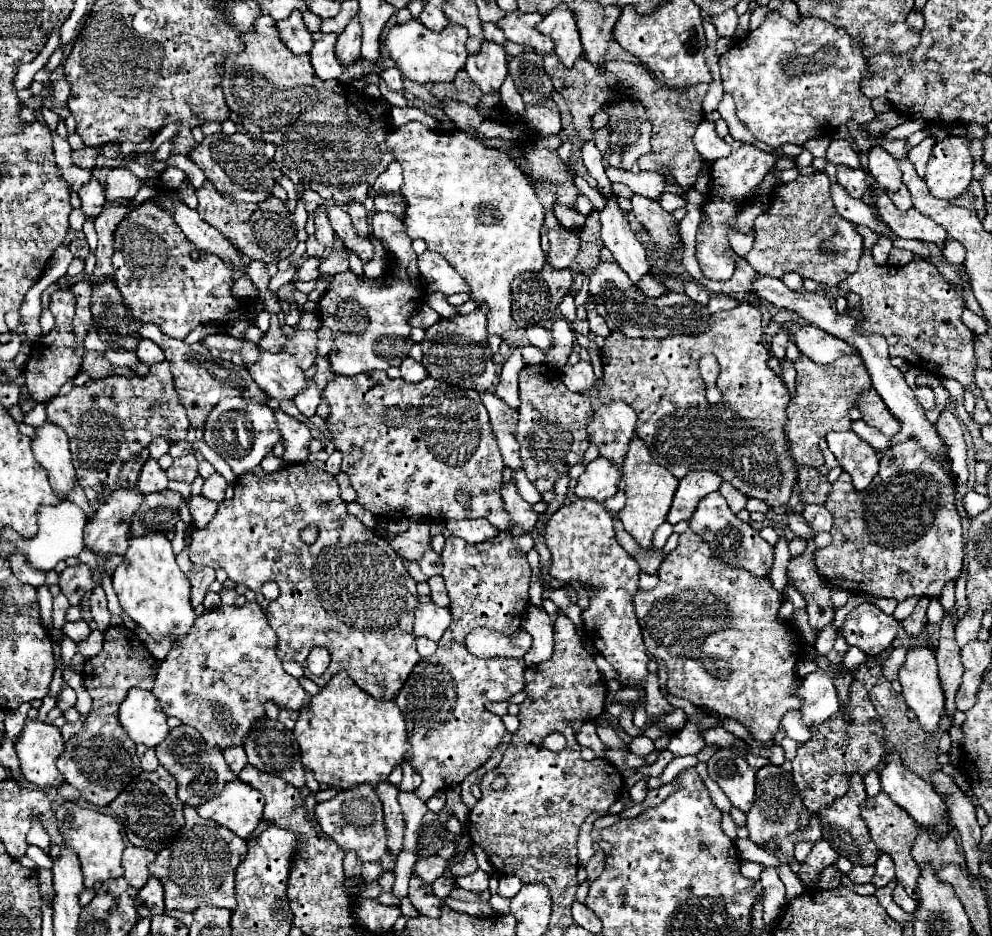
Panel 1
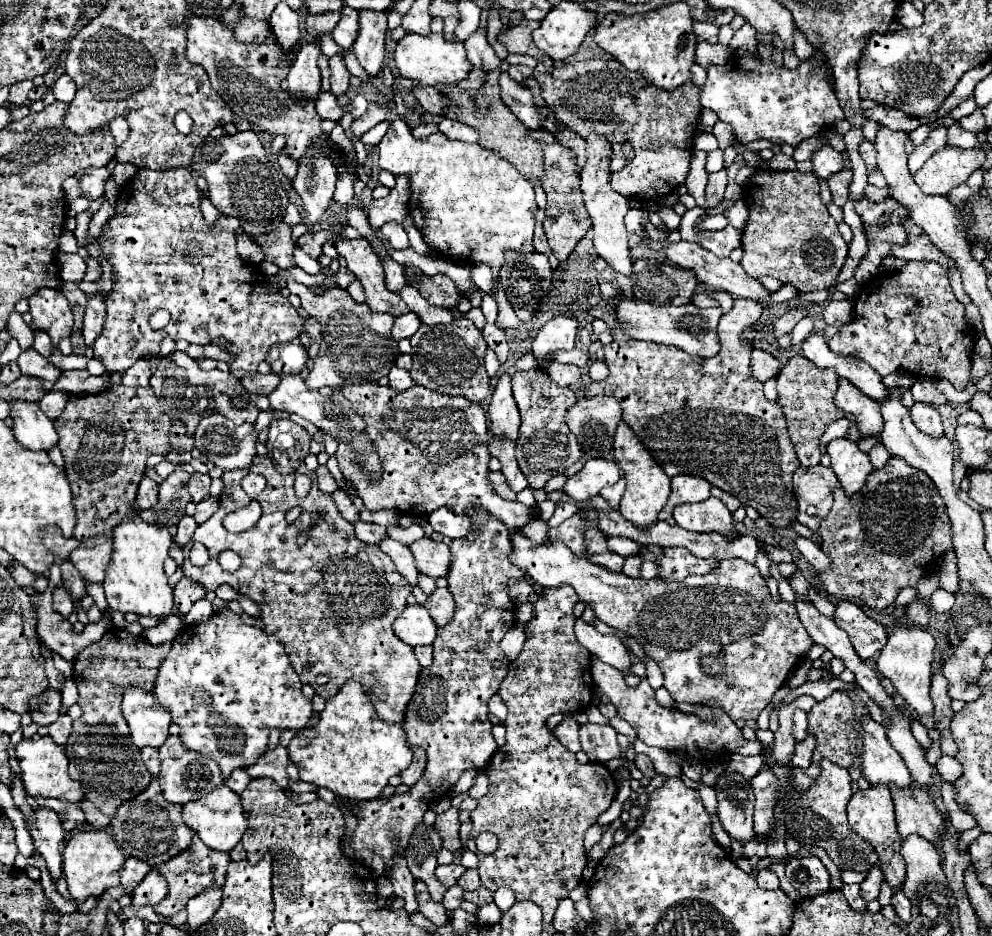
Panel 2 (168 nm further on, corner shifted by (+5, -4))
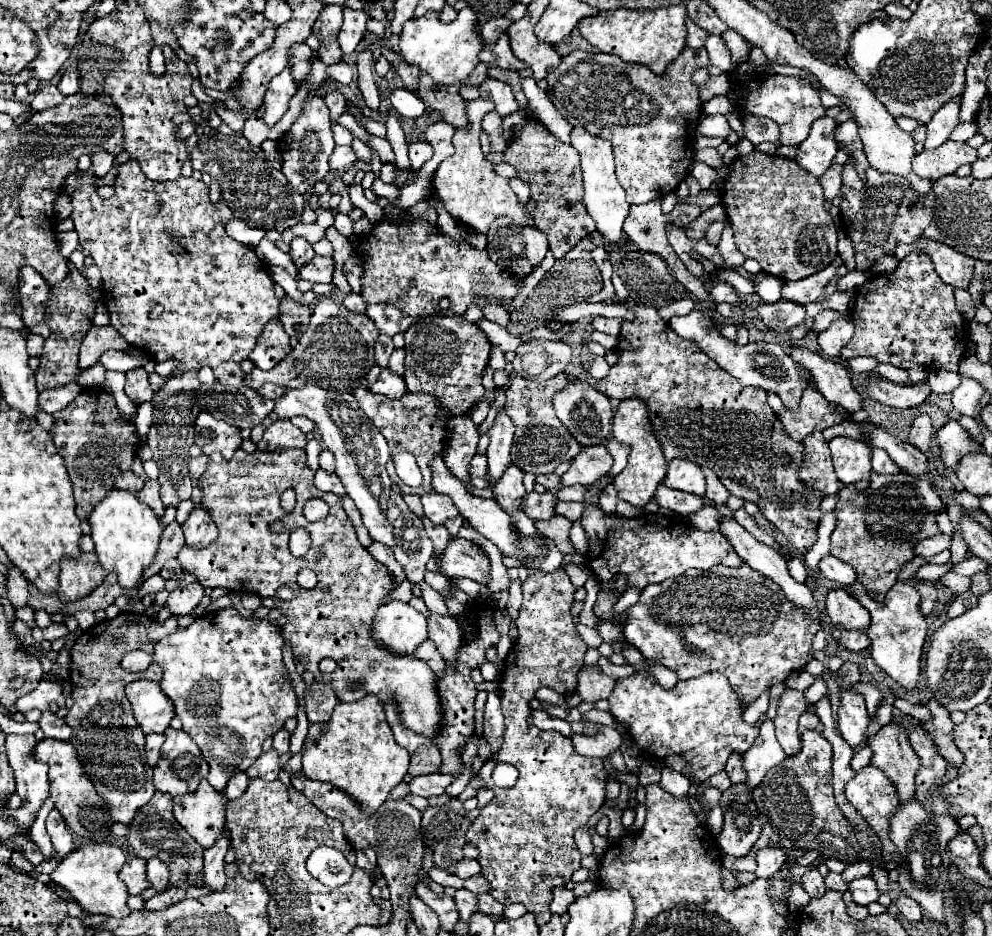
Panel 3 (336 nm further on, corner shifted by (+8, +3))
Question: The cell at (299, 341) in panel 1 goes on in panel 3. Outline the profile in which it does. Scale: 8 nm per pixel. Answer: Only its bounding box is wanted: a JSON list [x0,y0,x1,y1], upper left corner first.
[249,320,291,370]

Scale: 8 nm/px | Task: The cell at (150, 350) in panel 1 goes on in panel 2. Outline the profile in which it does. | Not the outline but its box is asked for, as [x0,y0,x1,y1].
[122,359,152,387]

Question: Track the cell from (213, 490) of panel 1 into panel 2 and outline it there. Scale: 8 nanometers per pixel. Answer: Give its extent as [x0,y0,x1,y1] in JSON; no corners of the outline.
[194,497,220,525]

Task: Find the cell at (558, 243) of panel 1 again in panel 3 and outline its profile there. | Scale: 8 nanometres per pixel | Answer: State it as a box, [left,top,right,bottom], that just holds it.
[503,118,596,258]

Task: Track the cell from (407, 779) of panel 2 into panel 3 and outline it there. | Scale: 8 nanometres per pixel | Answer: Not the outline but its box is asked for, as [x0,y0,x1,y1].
[385,702,441,776]

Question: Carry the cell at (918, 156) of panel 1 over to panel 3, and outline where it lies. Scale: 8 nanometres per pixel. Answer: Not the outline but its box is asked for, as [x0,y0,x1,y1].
[925,96,961,150]

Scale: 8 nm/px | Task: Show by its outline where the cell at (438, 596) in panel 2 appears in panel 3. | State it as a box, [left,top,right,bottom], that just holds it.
[429,616,461,664]

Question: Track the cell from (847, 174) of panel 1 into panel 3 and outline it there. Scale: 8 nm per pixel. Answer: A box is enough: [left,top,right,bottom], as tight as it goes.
[819,164,843,206]

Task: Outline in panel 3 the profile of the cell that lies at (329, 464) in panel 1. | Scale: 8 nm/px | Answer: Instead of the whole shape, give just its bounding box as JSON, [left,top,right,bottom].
[315,468,345,496]

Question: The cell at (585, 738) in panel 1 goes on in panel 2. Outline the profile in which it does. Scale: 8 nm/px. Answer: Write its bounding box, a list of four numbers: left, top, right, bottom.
[554,717,582,753]

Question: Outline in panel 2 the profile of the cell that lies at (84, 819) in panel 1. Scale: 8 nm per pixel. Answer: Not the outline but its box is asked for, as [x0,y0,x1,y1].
[64,831,124,903]

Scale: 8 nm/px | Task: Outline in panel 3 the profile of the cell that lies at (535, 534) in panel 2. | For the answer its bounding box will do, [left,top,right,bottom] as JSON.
[535,516,575,554]

